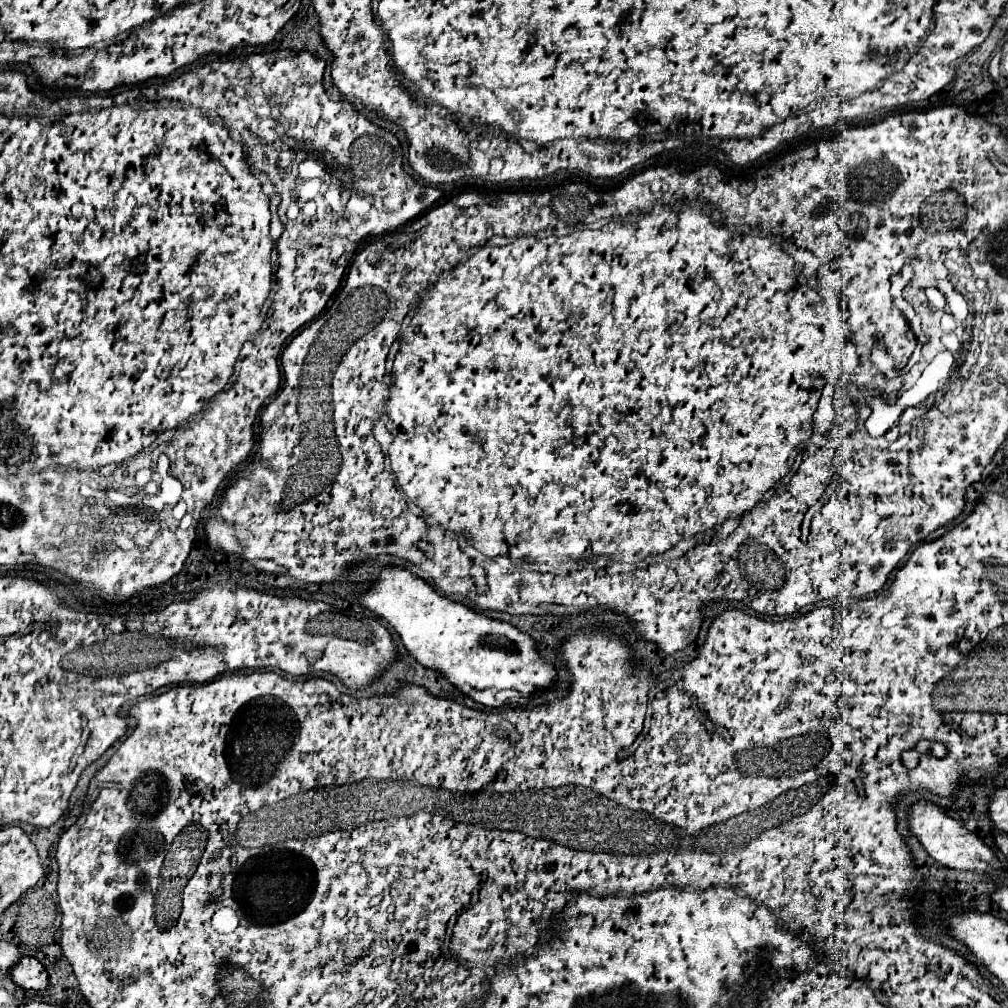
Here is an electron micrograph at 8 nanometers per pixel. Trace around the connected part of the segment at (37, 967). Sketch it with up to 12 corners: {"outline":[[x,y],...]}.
{"outline":[[34,957],[10,969],[14,983],[24,989],[44,991],[48,973]]}

